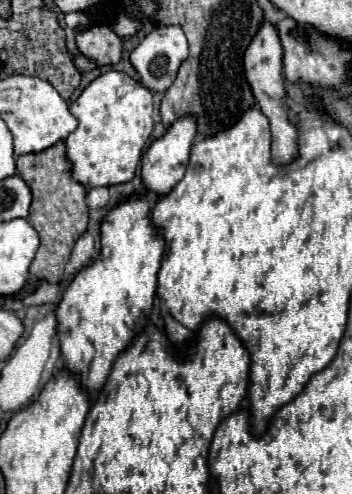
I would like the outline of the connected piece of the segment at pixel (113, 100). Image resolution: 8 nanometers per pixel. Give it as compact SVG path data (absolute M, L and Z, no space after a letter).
M108 70L84 88L70 112L78 118L78 128L66 138L74 178L88 188L130 182L154 128L152 92L128 74Z

